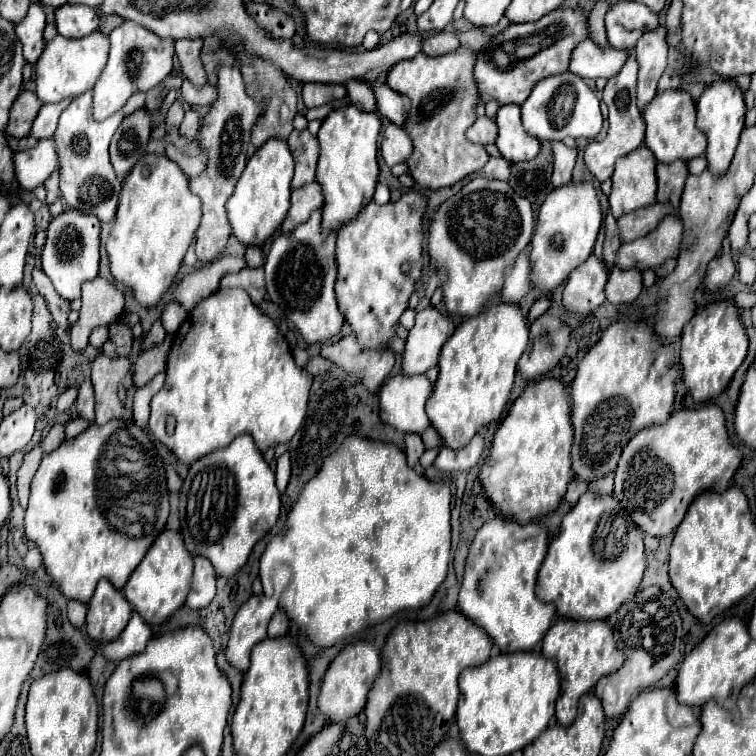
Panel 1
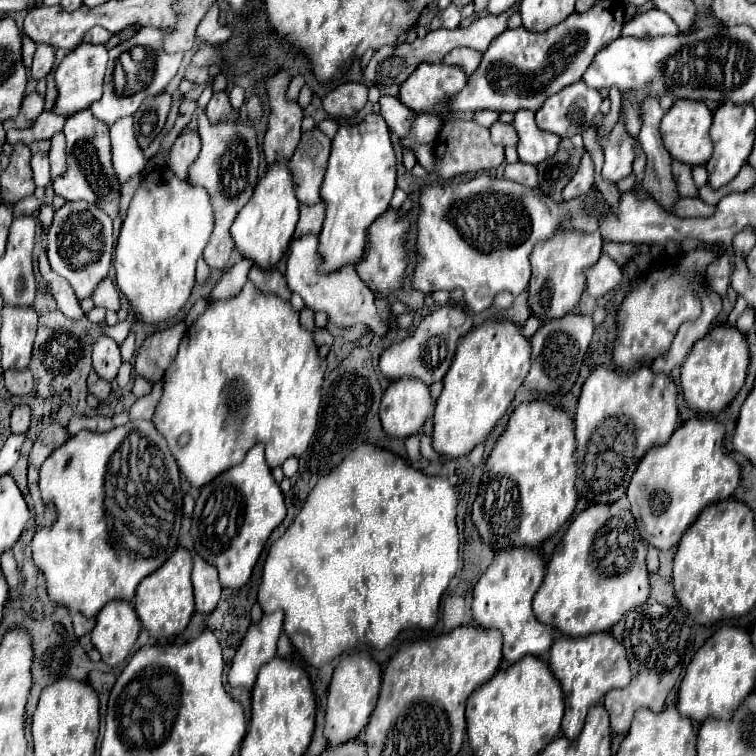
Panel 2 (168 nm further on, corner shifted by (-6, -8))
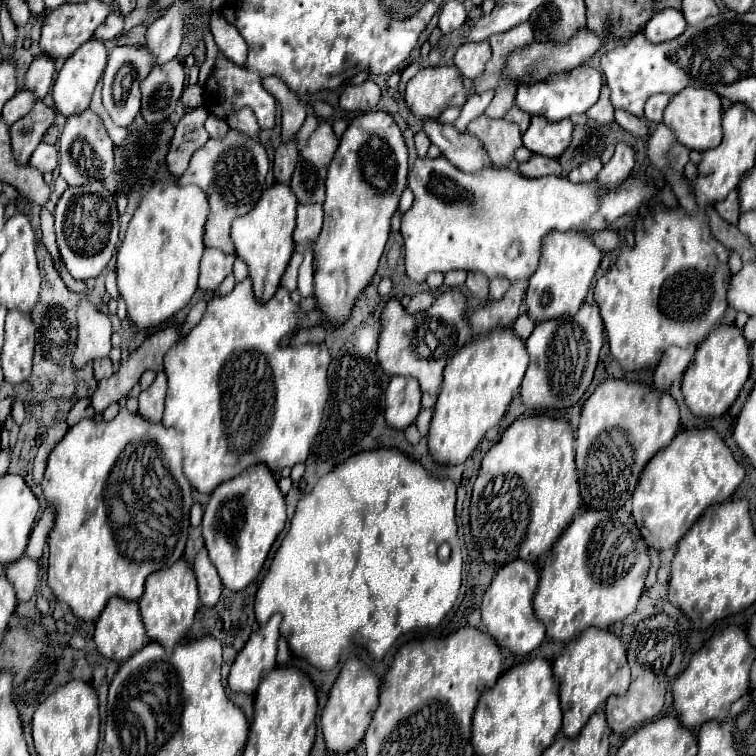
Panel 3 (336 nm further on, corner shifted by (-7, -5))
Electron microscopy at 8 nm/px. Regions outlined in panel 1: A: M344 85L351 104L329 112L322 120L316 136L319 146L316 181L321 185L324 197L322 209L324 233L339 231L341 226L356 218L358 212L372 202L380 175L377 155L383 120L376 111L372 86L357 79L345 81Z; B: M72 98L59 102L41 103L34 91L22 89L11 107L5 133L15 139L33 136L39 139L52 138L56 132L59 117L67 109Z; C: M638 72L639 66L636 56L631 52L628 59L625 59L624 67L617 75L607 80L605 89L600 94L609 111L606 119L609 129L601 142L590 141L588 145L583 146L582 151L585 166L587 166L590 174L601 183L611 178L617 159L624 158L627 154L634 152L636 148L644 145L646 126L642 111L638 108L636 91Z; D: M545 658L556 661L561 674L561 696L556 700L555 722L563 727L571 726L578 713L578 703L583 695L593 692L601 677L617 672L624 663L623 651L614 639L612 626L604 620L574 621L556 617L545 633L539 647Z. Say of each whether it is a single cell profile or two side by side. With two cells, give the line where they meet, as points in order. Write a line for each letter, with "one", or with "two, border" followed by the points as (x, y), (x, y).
A: two, border (351, 104), (362, 109), (376, 111)
B: two, border (42, 103), (30, 127), (30, 135)
C: one
D: one

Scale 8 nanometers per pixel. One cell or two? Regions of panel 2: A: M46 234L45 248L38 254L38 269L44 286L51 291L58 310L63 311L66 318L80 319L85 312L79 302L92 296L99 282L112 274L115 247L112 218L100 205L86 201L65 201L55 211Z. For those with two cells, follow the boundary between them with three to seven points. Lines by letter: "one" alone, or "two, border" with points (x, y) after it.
A: two, border (45, 248), (50, 267), (68, 283), (80, 300)

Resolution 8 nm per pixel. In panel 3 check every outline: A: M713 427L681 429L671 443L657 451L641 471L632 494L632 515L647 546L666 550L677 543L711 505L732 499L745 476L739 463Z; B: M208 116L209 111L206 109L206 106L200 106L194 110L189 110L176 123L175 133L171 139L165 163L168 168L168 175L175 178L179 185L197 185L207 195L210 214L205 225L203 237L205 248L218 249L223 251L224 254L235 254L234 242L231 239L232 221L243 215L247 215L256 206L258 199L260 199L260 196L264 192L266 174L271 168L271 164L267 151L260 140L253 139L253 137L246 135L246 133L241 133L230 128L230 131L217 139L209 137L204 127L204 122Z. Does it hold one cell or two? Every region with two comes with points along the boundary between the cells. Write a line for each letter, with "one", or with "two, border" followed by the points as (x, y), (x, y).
A: one
B: two, border (209, 137), (191, 155), (184, 173), (178, 180)

